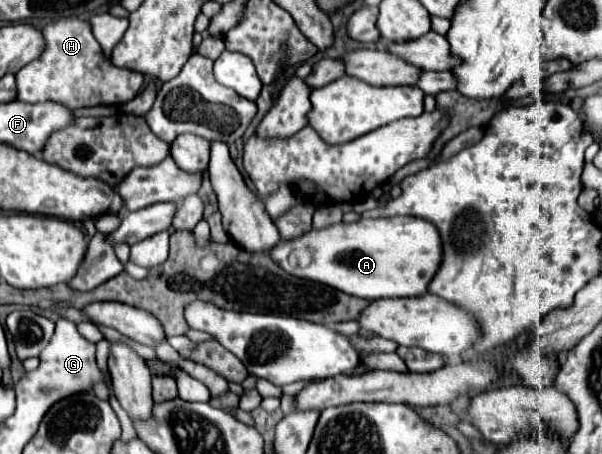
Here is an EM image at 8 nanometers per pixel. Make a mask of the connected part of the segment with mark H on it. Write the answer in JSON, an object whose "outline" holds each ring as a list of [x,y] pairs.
{"outline":[[[63,17],[41,27],[45,39],[43,53],[17,71],[17,99],[23,103],[55,101],[69,109],[93,107],[93,105],[117,105],[131,101],[143,87],[143,75],[117,69],[103,57],[97,39],[91,33],[91,25],[79,17]]]}

